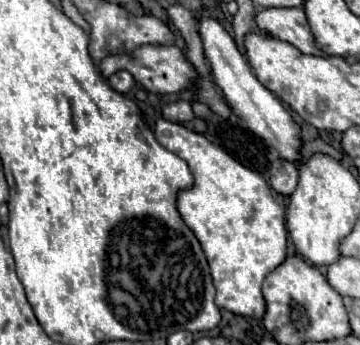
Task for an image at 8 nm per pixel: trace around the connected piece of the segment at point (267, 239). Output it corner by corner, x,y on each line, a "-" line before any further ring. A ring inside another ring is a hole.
157,120
155,136
163,148
183,158
195,178
195,184
191,190
185,190
179,194
177,208
181,212
181,218
185,224
193,230
197,236
209,268
213,286
217,288
215,304
223,310
229,310
239,316
247,318
263,318
265,314
265,298
261,294
261,284
265,276
275,270
285,258
287,258
287,230
285,230
285,210
279,206
271,194
269,184
253,170
239,164
235,158
231,158
222,146
210,141
206,136
201,136
193,130
187,130
181,124
173,124
169,120

